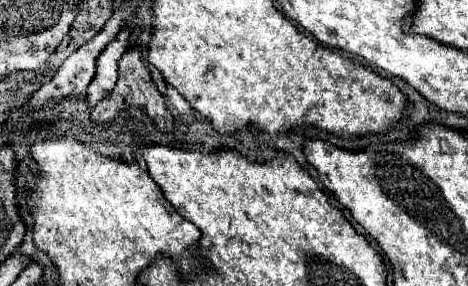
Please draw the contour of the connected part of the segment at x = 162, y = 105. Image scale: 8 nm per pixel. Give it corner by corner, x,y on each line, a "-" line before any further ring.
134,46
130,50
126,50
122,54
122,60
118,64
118,82
116,82
116,88
112,90
112,94
108,98
104,98
92,112
90,112
90,120
94,124
108,124
112,122
114,118
118,118
120,110
130,110
130,108
140,108
148,114
148,118
158,126
158,130
162,132
172,132
174,130
174,116
166,110
166,100
164,96
158,92
156,84
152,82
152,76
150,76
150,70
148,66
144,64
142,60
142,48
140,46

